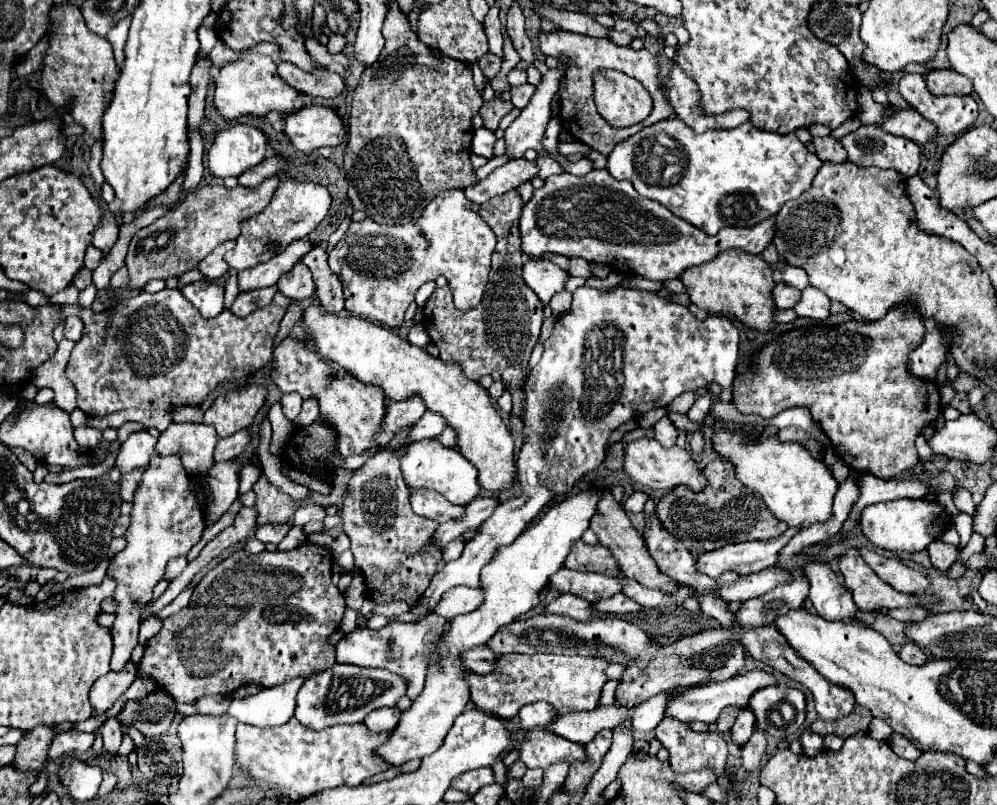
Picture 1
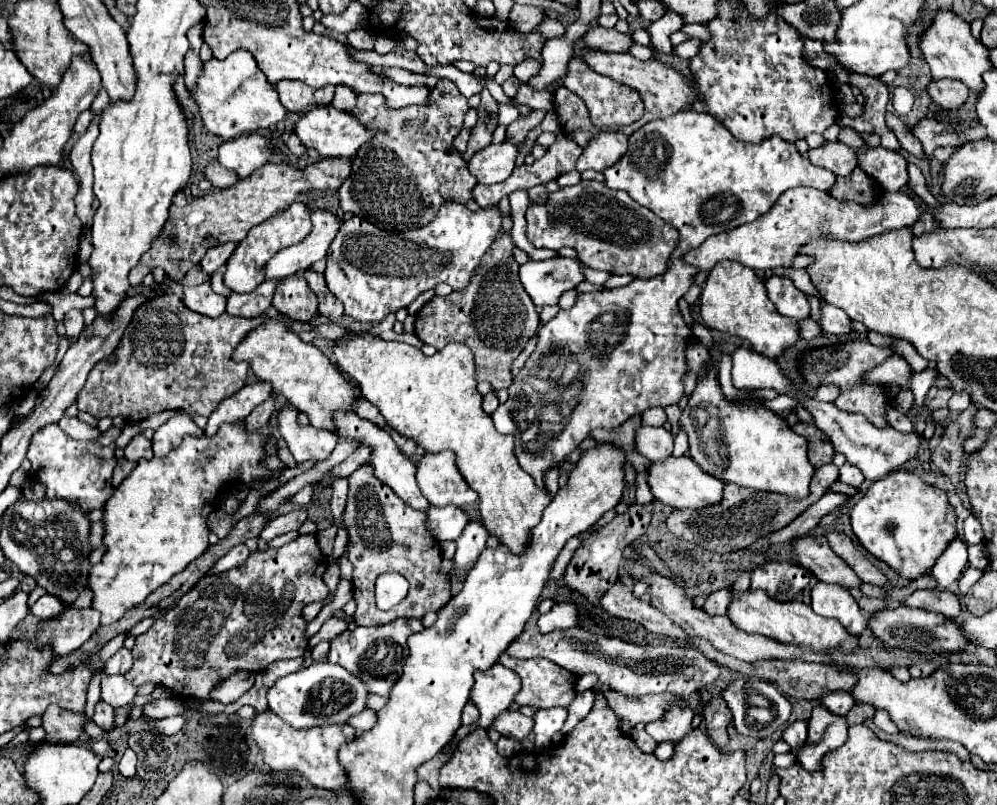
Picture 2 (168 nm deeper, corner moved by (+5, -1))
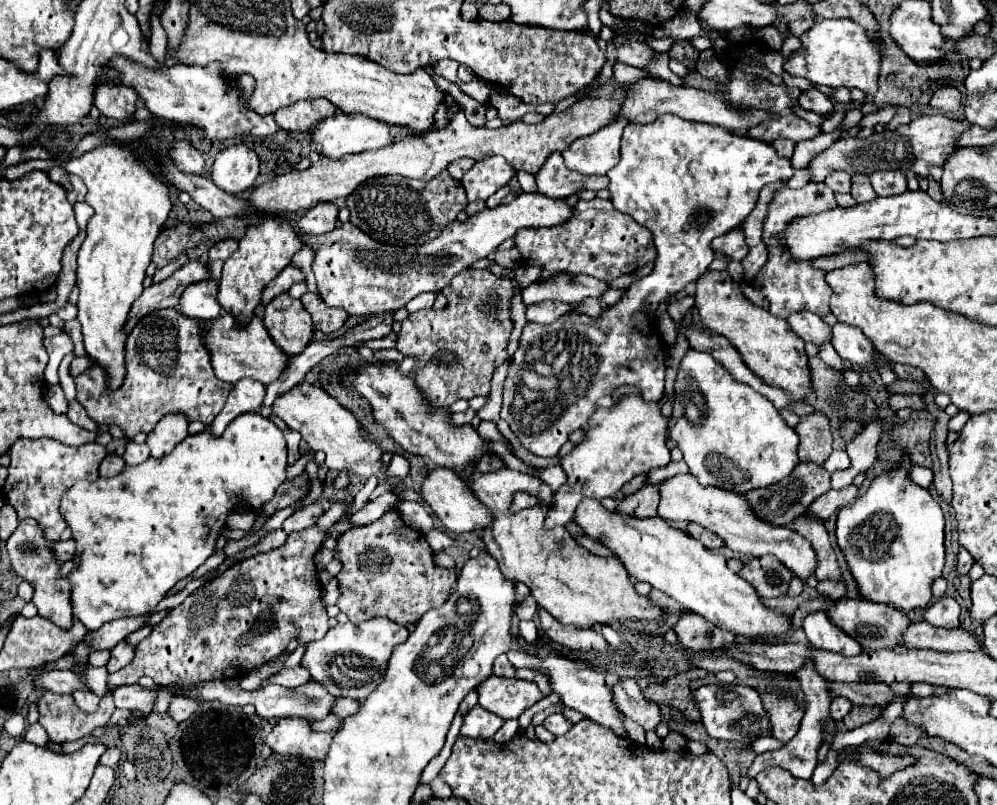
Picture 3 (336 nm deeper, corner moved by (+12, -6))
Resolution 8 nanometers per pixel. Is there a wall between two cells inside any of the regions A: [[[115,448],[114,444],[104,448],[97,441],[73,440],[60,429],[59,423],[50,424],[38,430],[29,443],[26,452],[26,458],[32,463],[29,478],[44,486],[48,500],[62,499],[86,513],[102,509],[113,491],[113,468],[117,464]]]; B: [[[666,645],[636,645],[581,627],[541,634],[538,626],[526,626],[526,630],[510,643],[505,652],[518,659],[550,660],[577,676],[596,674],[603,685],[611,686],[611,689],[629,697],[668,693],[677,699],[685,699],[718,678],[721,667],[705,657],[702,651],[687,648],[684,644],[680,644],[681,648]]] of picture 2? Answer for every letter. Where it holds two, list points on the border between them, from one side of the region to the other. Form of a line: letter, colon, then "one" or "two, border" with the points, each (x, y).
A: one
B: one

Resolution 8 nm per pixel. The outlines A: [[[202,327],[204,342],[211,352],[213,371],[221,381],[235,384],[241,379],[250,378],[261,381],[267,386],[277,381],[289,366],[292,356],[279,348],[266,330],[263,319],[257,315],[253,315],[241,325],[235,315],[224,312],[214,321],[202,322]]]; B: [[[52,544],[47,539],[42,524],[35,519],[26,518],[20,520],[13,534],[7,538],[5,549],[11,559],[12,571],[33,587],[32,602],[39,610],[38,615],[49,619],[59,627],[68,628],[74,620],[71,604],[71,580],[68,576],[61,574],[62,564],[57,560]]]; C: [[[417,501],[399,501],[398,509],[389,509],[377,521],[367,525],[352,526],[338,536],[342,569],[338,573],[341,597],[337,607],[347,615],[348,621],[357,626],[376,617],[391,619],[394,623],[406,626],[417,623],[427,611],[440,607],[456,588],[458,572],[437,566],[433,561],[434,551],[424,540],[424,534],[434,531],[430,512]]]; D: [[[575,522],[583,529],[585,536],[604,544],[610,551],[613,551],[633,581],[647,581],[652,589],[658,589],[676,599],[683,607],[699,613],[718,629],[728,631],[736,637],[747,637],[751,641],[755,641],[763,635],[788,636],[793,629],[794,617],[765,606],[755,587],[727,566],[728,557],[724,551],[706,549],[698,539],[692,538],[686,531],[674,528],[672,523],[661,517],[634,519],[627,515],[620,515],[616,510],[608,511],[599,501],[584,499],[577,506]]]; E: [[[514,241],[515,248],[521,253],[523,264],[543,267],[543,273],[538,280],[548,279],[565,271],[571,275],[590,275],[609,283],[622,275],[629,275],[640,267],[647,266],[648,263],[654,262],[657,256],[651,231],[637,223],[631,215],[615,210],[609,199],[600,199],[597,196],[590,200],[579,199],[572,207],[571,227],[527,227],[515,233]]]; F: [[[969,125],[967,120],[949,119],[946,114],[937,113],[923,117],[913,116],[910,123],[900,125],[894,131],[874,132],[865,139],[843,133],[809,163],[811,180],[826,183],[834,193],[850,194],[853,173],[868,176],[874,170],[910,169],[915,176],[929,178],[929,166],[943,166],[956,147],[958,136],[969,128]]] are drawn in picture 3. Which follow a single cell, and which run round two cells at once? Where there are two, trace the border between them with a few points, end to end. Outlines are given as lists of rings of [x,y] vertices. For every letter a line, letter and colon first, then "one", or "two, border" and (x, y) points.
A: one
B: one
C: two, border (398, 509), (401, 518), (411, 528), (423, 534)
D: one
E: one
F: two, border (852, 175), (845, 170), (833, 170), (824, 181)

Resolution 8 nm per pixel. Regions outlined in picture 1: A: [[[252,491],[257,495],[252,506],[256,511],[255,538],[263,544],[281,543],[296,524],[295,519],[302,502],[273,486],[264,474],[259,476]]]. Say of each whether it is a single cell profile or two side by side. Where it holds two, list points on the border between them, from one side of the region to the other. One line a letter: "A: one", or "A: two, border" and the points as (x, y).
A: two, border (294, 521), (267, 523), (257, 528)

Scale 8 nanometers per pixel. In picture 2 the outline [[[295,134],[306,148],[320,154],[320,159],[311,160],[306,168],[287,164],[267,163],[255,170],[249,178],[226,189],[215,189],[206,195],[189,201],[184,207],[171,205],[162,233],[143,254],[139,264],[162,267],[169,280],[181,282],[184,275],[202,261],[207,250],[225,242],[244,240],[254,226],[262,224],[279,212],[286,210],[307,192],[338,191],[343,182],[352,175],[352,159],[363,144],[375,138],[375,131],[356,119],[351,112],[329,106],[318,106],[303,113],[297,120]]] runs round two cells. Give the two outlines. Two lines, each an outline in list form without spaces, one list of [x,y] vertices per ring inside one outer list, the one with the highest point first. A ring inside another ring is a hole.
[[[318,106],[303,113],[297,120],[295,134],[306,148],[312,148],[320,158],[355,158],[363,144],[375,138],[375,131],[356,119],[351,112],[345,112],[329,106]]]
[[[349,158],[311,160],[306,168],[269,162],[255,170],[249,178],[238,179],[233,186],[226,189],[213,188],[181,208],[171,205],[162,233],[154,239],[139,264],[153,268],[161,266],[169,280],[181,282],[190,268],[202,261],[210,248],[230,241],[239,243],[246,238],[251,228],[286,210],[304,193],[314,190],[338,191],[350,175],[352,159]]]

